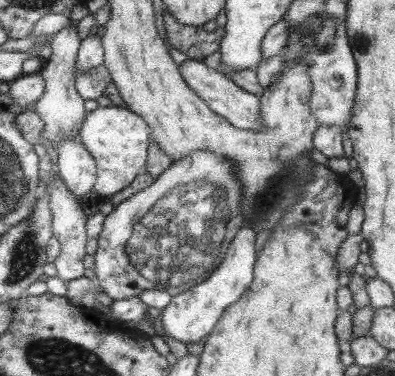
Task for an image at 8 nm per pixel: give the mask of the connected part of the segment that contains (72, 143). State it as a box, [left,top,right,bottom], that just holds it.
[55,133,96,199]

